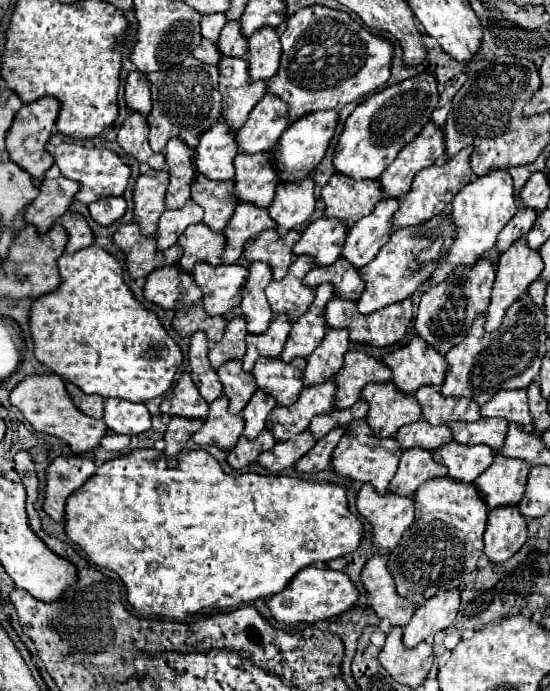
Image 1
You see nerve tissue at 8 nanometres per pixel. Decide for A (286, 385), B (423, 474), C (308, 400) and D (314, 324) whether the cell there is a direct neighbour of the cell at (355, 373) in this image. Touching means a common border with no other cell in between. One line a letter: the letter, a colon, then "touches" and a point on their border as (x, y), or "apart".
A: apart
B: apart
C: touches (334, 395)
D: apart

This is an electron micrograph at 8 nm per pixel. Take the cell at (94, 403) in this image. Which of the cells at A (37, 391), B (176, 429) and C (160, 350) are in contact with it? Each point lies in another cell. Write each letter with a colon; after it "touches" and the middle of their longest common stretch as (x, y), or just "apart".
A: touches (75, 406)
B: apart
C: touches (89, 394)

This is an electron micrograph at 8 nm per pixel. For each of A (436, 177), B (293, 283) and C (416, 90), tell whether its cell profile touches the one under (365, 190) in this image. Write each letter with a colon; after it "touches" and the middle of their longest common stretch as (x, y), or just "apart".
A: apart
B: apart
C: touches (353, 178)

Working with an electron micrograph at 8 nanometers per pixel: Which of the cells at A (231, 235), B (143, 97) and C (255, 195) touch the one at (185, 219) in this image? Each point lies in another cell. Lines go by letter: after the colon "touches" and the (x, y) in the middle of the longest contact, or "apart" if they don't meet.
A: apart
B: apart
C: apart

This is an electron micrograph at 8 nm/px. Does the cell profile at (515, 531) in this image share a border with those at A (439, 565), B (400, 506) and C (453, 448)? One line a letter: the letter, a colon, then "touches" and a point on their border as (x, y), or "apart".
A: touches (484, 531)
B: apart
C: apart

